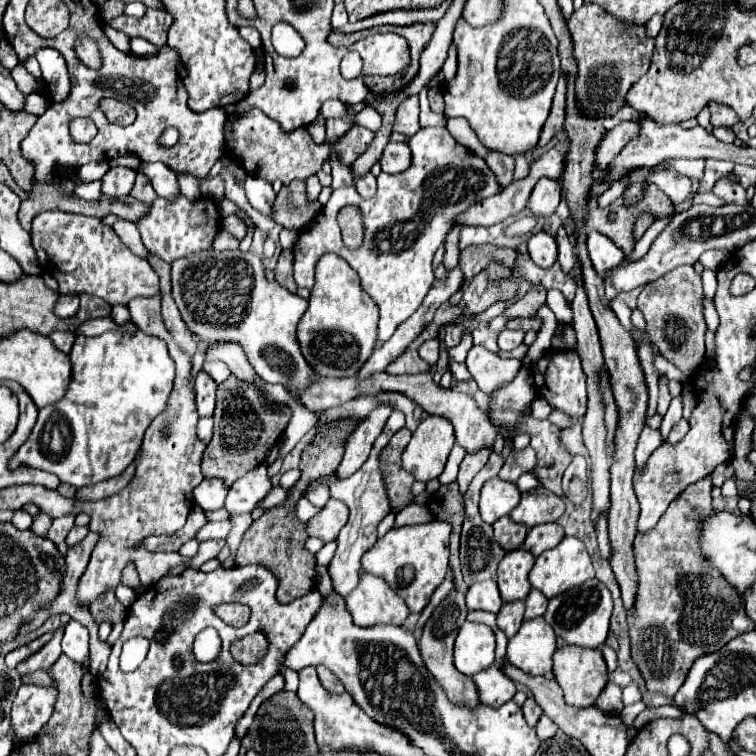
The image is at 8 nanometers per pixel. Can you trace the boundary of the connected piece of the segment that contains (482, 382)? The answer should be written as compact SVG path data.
M472 347L466 357L466 367L480 391L490 395L500 383L512 381L522 363L518 359L502 359L484 347Z

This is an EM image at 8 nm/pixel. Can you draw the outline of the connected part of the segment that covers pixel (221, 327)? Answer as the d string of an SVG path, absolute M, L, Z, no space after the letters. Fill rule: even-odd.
M210 247L206 253L182 257L182 261L174 261L170 267L172 297L188 331L200 339L194 355L194 373L202 369L208 347L234 341L242 345L262 381L282 383L294 393L310 385L314 371L302 357L296 341L296 325L308 309L308 301L276 281L266 281L266 267L258 255L250 251L242 253L240 249L216 251Z

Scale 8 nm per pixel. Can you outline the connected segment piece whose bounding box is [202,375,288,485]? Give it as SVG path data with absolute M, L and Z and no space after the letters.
M234 375L218 385L216 411L214 411L214 435L206 447L202 461L204 477L218 477L232 485L238 477L246 475L250 469L264 463L268 451L278 443L280 435L286 429L288 407L280 413L270 413L260 405L258 391L244 381L238 381Z

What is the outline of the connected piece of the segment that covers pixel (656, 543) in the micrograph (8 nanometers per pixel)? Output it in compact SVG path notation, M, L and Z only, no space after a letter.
M704 477L694 485L688 485L686 491L680 493L678 499L666 509L654 529L636 535L634 541L634 555L636 555L636 571L640 575L640 587L636 597L636 607L628 617L630 625L630 639L632 639L632 659L638 665L642 677L646 679L646 687L650 691L658 691L664 695L674 695L680 685L684 683L692 663L706 655L722 649L730 639L738 637L740 633L754 631L754 621L746 617L742 597L734 593L734 587L726 583L726 579L702 557L700 553L700 527L698 521L710 517L712 513L712 479Z

